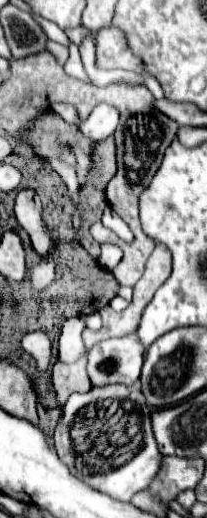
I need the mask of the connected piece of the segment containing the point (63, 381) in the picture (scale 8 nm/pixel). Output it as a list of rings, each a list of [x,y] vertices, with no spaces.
[[[81,356],[73,364],[55,362],[55,366],[53,366],[53,384],[55,384],[59,406],[63,406],[65,400],[71,394],[75,392],[85,393],[91,388],[91,382],[89,382],[85,366],[87,366],[87,356]]]

